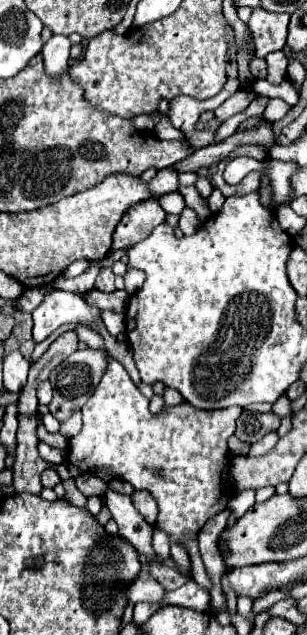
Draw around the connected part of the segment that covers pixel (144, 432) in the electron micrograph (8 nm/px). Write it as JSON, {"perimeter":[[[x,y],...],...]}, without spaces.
{"perimeter":[[[109,358],[107,372],[103,380],[99,382],[97,390],[90,396],[89,402],[81,408],[83,412],[83,428],[79,434],[69,438],[67,442],[67,460],[69,464],[77,466],[83,474],[91,472],[107,472],[111,478],[125,480],[129,482],[135,490],[149,490],[153,498],[157,500],[159,514],[155,526],[163,530],[169,536],[171,544],[171,558],[177,564],[179,572],[187,578],[187,582],[173,592],[167,592],[163,602],[165,604],[175,604],[175,606],[185,606],[197,612],[208,612],[210,607],[210,594],[201,588],[195,578],[191,576],[191,556],[187,548],[183,546],[185,536],[199,536],[203,530],[205,522],[213,516],[217,516],[221,510],[227,508],[229,498],[231,498],[231,486],[229,484],[229,460],[227,460],[227,440],[235,432],[235,420],[239,418],[243,408],[231,406],[223,410],[197,410],[189,406],[187,402],[181,402],[177,406],[163,406],[163,412],[151,414],[149,410],[149,400],[137,390],[133,384],[131,376],[127,370],[113,358]]]}

